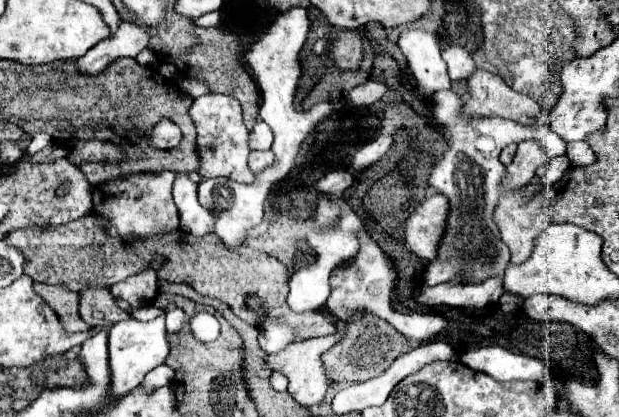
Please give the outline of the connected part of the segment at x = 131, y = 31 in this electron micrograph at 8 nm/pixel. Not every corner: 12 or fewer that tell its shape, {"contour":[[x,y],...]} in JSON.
{"contour":[[120,19],[116,33],[100,41],[78,67],[96,75],[114,59],[136,59],[150,33]]}

